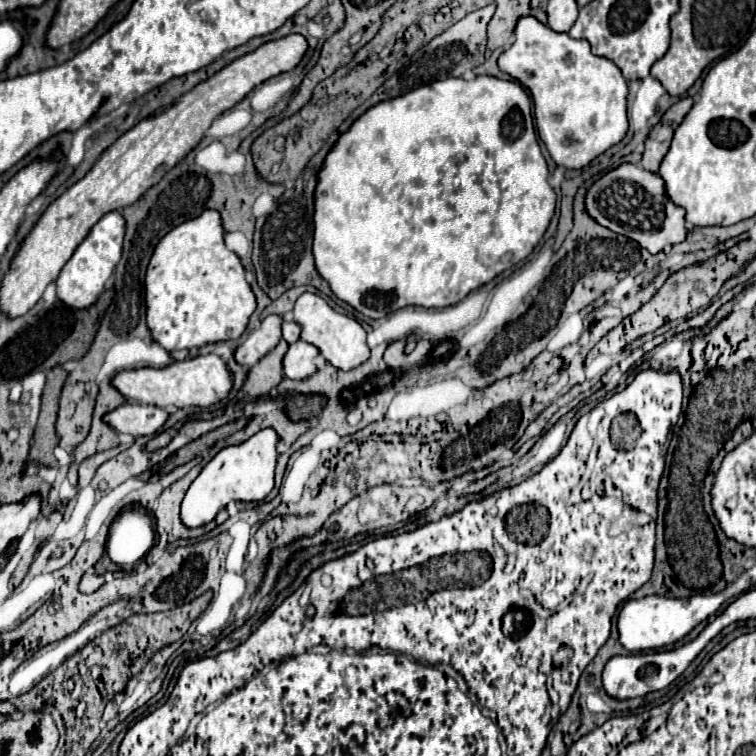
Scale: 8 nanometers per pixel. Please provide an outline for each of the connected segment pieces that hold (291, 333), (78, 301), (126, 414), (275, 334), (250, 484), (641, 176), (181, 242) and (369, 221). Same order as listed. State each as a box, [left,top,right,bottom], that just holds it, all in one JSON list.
[[283,321,301,343],[57,211,125,309],[105,403,169,437],[235,315,281,369],[181,429,279,529],[585,163,685,255],[145,211,255,349],[313,75,555,319]]

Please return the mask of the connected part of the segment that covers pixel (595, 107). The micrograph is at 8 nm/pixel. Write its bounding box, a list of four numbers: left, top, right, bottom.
[499,15,627,169]

